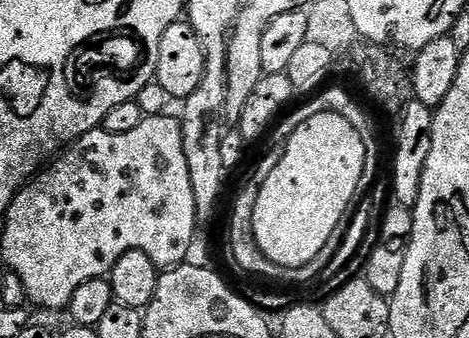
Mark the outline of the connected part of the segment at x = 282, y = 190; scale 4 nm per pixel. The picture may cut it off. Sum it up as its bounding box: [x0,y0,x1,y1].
[251,111,367,267]

